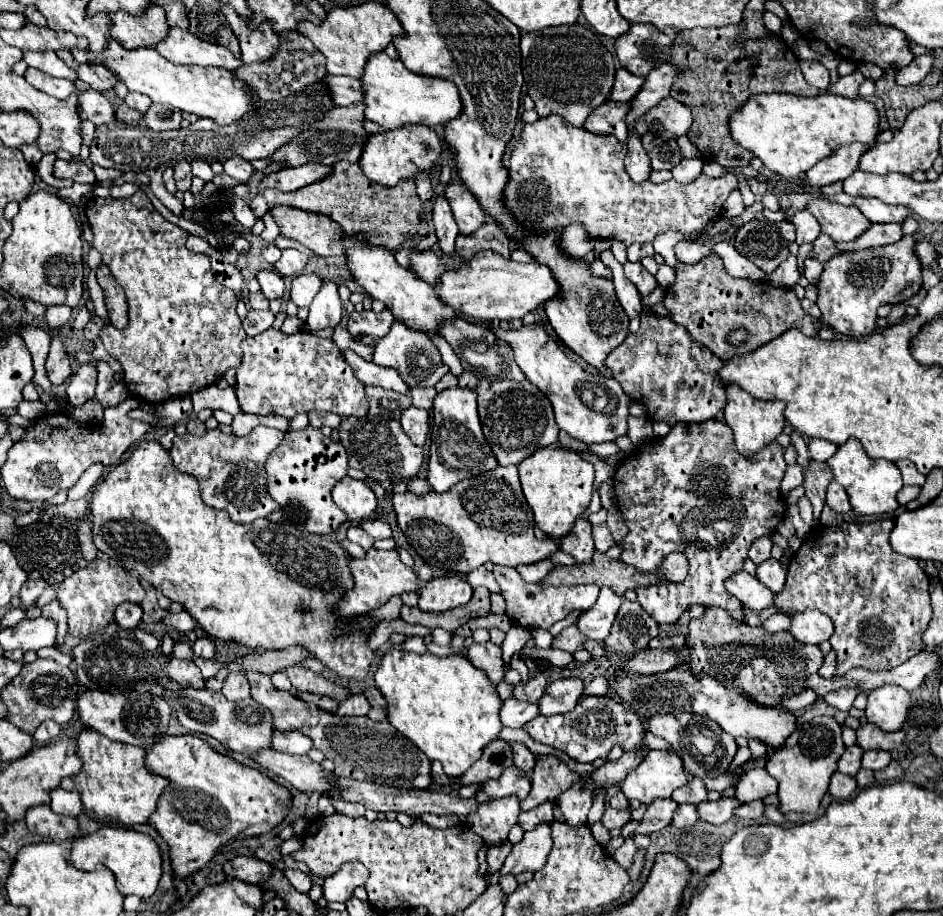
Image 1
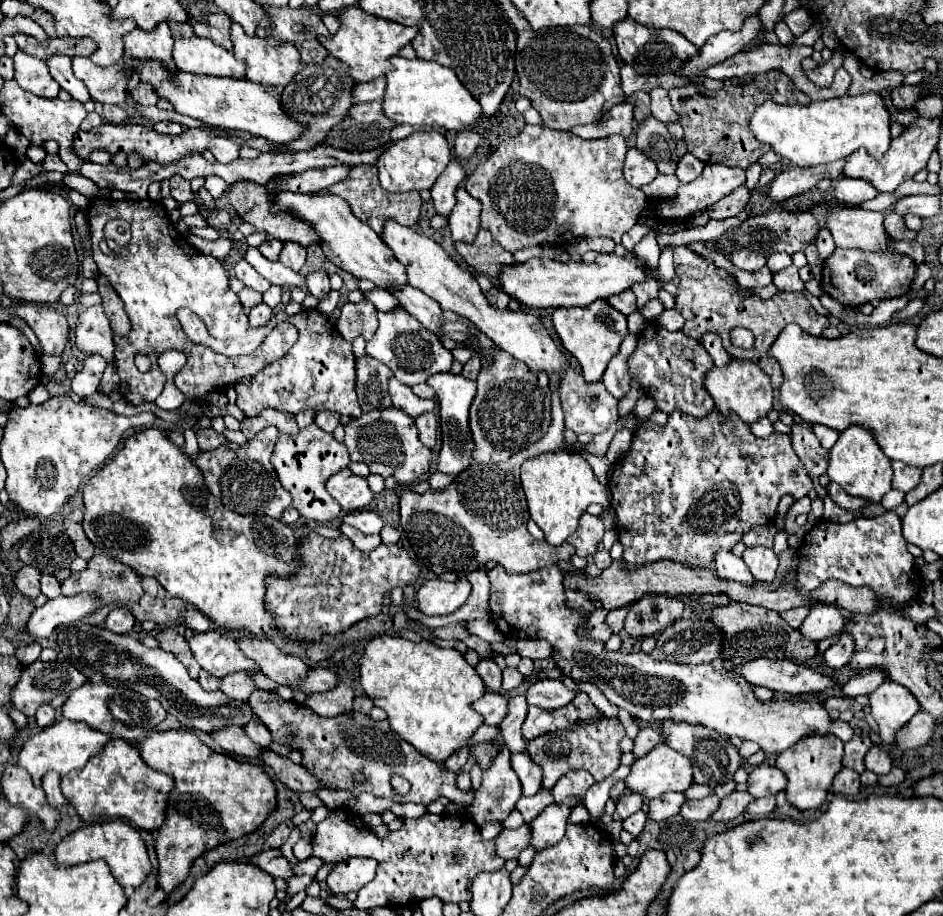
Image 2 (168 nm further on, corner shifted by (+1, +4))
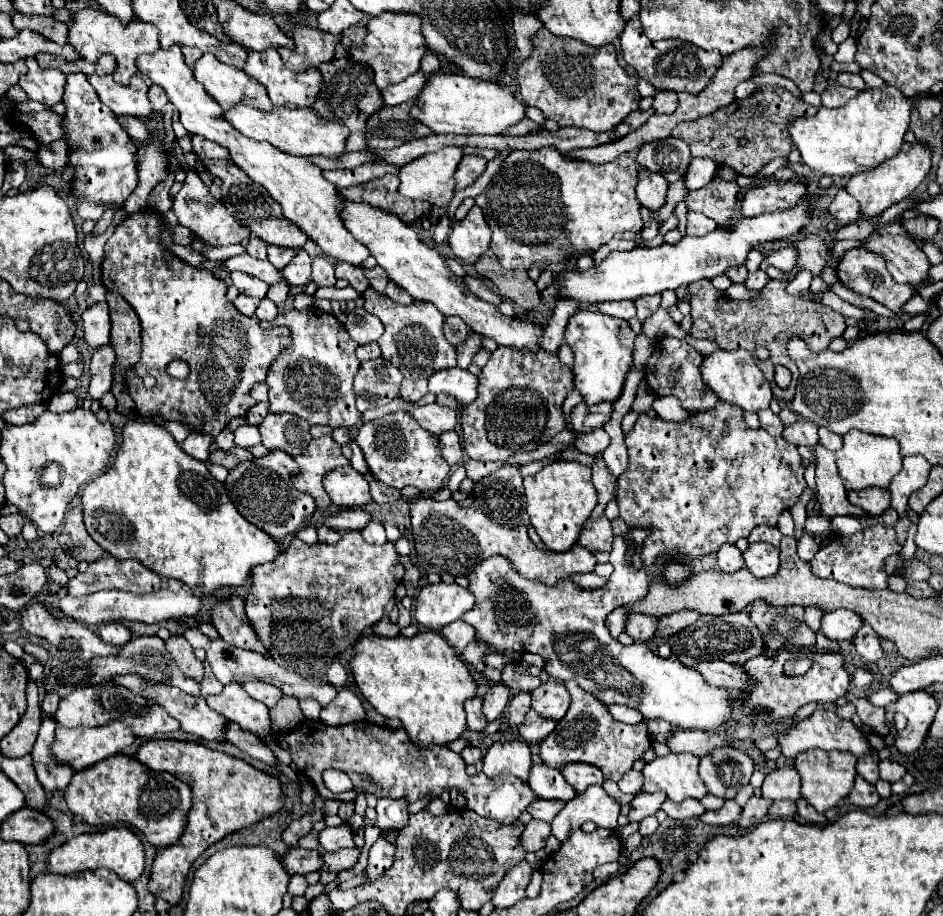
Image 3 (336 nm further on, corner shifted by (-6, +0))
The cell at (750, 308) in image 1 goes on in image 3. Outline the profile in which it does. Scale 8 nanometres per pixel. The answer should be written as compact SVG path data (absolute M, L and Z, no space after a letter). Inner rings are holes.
M699 280L695 284L689 284L687 290L693 294L691 298L691 318L693 318L693 330L691 336L695 338L709 338L715 340L719 348L723 350L735 350L745 348L749 354L755 354L757 346L765 346L771 352L771 358L767 362L757 360L757 366L765 372L765 378L773 382L773 368L777 364L783 364L793 374L791 388L779 388L777 384L771 384L771 390L775 398L783 404L789 404L795 394L797 386L797 366L787 354L787 342L791 336L799 336L807 342L811 352L821 352L829 346L829 342L843 334L845 318L831 310L829 306L823 306L819 302L807 300L803 296L789 296L785 292L787 282L785 280L769 280L763 288L759 298L753 300L727 300L721 292L717 292L709 280Z

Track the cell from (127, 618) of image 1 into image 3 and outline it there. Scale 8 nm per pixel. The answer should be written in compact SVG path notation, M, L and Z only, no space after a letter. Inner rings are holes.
M103 624L99 626L99 638L111 646L123 646L131 640L131 630L125 624Z

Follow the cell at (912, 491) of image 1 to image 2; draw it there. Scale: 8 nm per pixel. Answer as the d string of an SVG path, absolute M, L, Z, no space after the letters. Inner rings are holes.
M890 490L886 496L884 496L884 500L882 500L882 506L886 508L886 510L894 510L896 506L900 506L902 502L904 502L904 492L898 492L898 490Z

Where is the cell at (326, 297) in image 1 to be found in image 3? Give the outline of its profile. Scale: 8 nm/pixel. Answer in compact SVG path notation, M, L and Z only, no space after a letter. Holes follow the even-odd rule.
M315 256L311 264L313 264L313 282L317 286L335 286L337 278L333 274L333 262L329 258Z

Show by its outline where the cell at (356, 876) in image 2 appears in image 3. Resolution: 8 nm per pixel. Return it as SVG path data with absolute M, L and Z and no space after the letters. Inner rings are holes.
M383 836L377 838L377 842L369 850L369 866L367 866L367 878L377 880L385 868L391 868L395 856L395 844L385 840Z

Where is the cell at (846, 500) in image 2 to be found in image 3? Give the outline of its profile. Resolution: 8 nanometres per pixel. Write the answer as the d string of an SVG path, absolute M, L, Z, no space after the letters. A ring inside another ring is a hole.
M863 488L863 492L849 492L849 502L861 506L871 516L881 516L889 508L889 490L885 488Z

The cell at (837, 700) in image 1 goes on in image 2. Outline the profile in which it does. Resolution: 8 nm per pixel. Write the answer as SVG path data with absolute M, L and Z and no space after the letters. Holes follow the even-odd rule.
M866 668L864 672L852 676L844 684L842 692L846 698L856 698L858 694L872 694L884 680L886 680L884 672L876 672L876 668Z

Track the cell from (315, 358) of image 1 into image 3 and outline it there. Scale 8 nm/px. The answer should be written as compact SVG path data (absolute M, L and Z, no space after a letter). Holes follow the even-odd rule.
M321 308L307 310L287 310L277 314L271 322L261 322L263 328L285 326L291 332L291 342L281 354L271 362L267 370L265 384L269 386L271 412L289 412L313 424L329 424L333 428L351 428L361 412L355 408L353 376L359 370L359 360L355 356L357 344L349 338L345 326Z

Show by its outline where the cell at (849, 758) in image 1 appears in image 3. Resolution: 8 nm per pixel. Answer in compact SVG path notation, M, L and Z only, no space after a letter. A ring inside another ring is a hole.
M867 754L867 756L861 756L857 760L857 774L861 778L865 778L867 782L875 784L879 780L879 758L873 756L873 754Z

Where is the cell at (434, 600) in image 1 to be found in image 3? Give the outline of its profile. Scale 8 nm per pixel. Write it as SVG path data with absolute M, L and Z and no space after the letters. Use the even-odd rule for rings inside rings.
M445 582L425 584L417 594L413 618L425 628L441 630L443 626L461 620L461 616L473 608L473 602L475 598L463 586Z

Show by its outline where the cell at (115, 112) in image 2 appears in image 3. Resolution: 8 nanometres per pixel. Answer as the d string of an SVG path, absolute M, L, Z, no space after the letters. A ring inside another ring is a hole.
M121 116L119 122L127 128L127 132L129 132L129 136L131 136L133 140L137 140L137 142L149 140L151 132L149 132L149 128L147 128L147 124L145 124L143 120L139 120L139 118L135 118L135 116Z

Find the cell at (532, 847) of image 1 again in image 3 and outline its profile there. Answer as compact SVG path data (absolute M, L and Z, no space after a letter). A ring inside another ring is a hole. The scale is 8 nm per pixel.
M591 786L577 794L565 808L553 818L553 834L559 840L567 840L573 830L581 828L583 822L593 820L599 828L613 830L617 826L621 804L603 790L603 786Z

